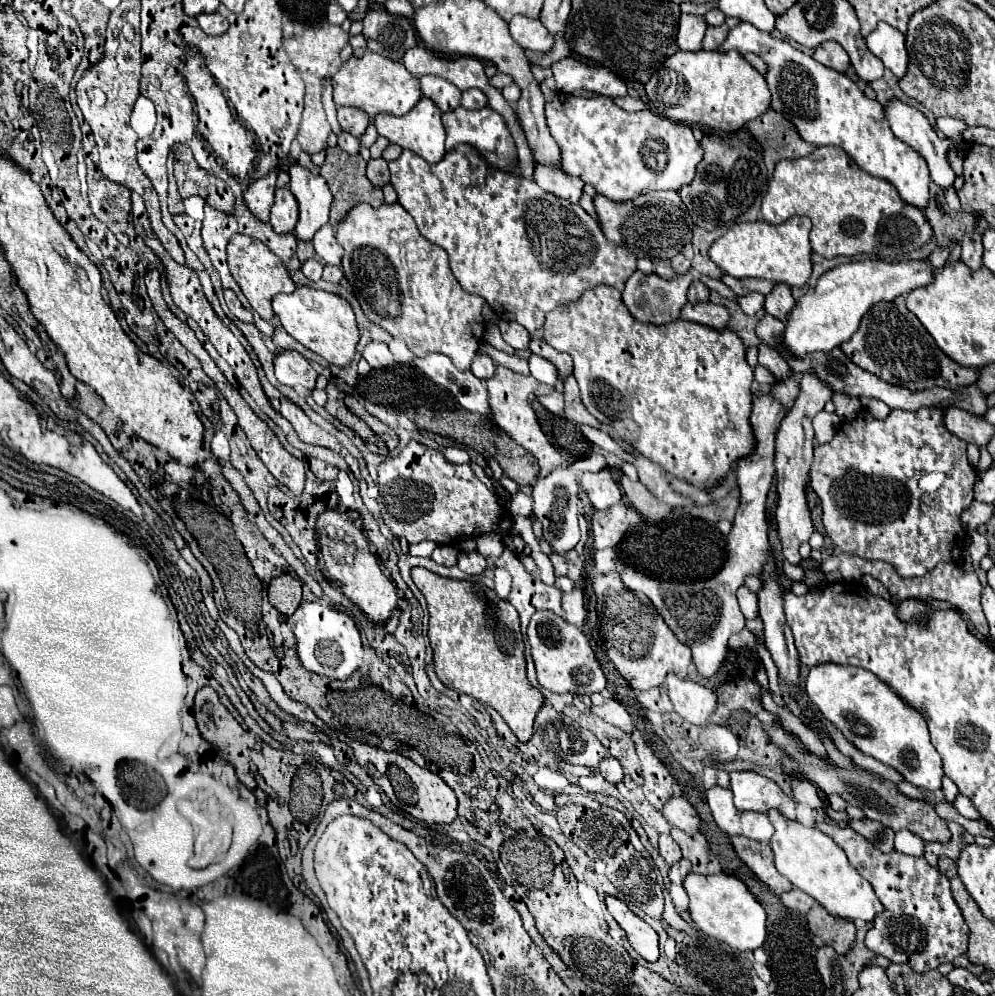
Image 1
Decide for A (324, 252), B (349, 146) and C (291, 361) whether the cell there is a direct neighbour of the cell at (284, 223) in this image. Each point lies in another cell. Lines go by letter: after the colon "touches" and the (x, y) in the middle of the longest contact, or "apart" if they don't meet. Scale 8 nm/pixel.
A: apart
B: apart
C: apart

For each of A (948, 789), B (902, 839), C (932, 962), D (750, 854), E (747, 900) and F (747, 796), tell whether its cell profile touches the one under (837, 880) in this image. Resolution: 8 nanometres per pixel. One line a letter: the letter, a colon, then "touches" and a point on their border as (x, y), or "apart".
A: apart
B: apart
C: touches (855, 869)
D: touches (777, 869)
E: apart
F: touches (780, 813)

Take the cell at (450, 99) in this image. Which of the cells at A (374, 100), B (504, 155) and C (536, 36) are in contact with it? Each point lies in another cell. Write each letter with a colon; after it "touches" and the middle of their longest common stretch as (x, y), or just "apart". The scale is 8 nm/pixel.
A: touches (420, 86)
B: touches (451, 110)
C: apart

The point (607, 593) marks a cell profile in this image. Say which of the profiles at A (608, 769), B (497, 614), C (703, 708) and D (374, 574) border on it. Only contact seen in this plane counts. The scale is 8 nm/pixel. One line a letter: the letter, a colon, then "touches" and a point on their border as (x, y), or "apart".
A: apart
B: apart
C: touches (673, 674)
D: apart

